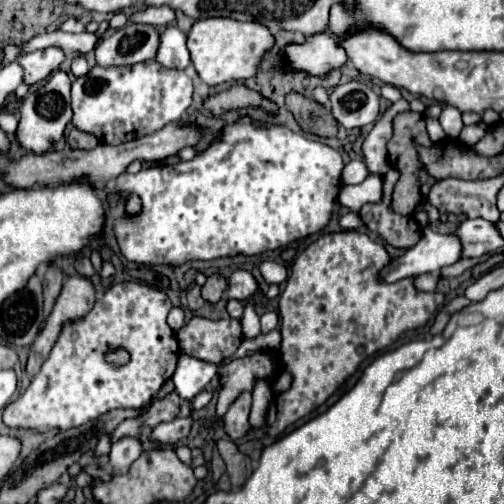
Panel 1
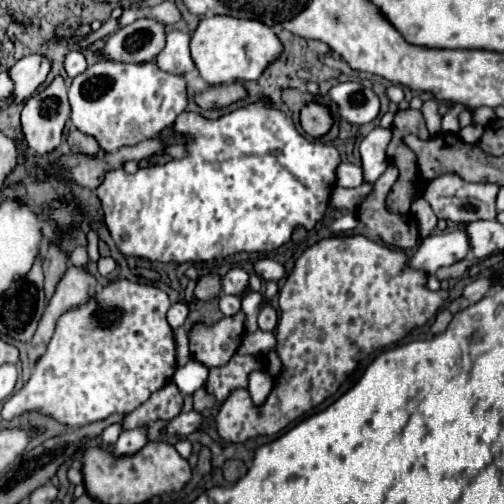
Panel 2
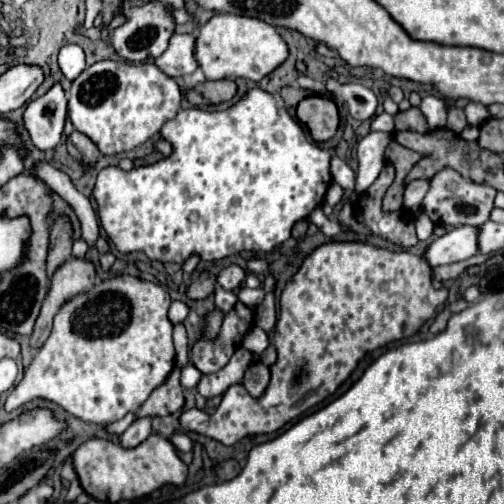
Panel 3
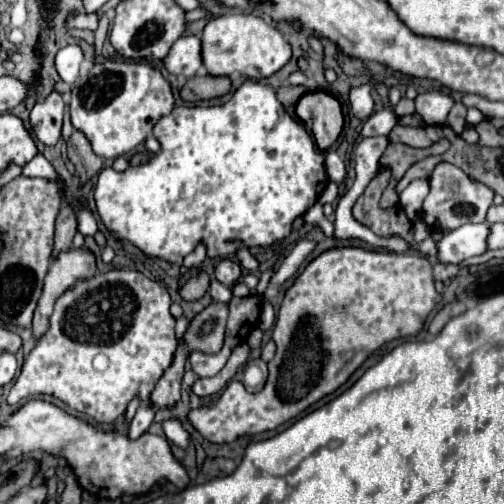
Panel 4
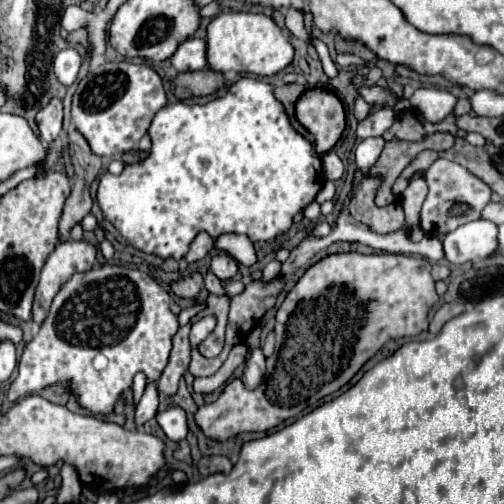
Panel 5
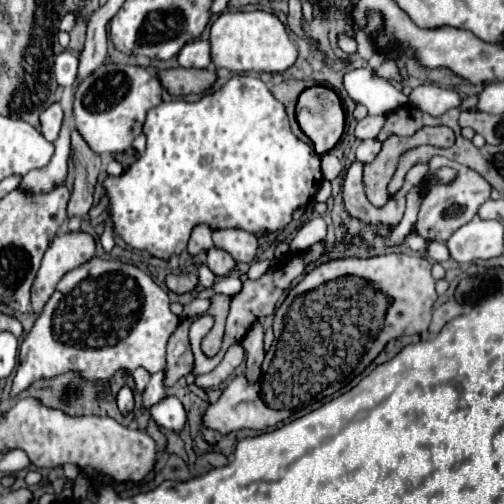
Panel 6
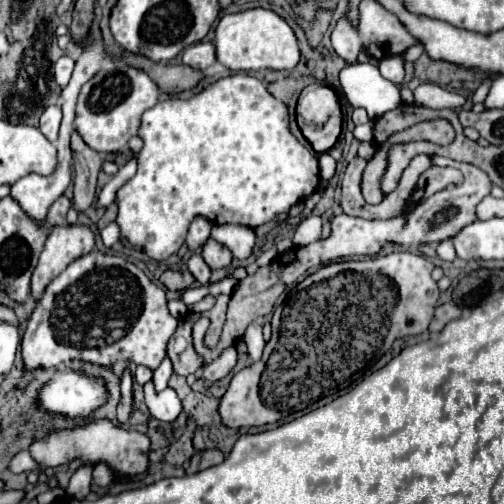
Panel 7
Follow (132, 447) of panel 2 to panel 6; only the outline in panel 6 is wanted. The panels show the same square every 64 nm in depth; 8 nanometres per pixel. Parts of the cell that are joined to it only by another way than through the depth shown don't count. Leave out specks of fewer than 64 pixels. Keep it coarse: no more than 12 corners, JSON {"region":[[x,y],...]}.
{"region":[[166,370],[152,374],[144,390],[144,406],[150,408],[164,396]]}

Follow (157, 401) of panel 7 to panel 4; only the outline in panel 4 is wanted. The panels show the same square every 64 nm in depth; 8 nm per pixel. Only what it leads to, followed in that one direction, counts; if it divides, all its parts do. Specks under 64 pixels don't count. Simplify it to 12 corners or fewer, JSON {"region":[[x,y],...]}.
{"region":[[178,418],[162,422],[164,434],[180,448],[188,446],[188,432]]}

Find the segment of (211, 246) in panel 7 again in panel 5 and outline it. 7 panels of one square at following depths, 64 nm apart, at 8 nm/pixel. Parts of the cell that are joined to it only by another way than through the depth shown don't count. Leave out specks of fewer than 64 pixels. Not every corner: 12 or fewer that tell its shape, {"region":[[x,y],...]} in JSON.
{"region":[[214,254],[210,270],[222,280],[238,274],[238,264],[228,254]]}

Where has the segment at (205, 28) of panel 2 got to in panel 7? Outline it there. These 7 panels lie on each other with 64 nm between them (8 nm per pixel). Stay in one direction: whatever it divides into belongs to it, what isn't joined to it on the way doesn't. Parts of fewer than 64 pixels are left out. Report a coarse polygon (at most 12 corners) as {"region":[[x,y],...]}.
{"region":[[272,10],[224,14],[216,58],[232,72],[292,70],[288,22]]}

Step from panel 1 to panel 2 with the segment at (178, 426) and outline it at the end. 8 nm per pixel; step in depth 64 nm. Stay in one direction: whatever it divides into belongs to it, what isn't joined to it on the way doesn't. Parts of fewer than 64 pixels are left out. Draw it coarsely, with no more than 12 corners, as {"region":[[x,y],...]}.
{"region":[[196,412],[178,414],[168,434],[188,436],[198,430],[202,416]]}

